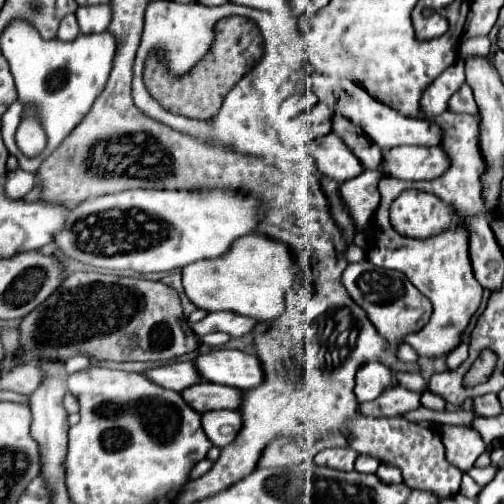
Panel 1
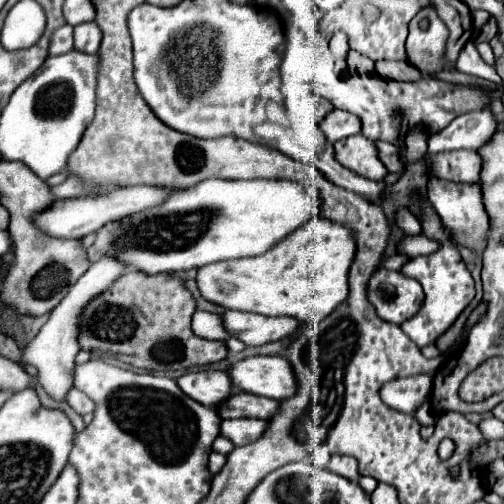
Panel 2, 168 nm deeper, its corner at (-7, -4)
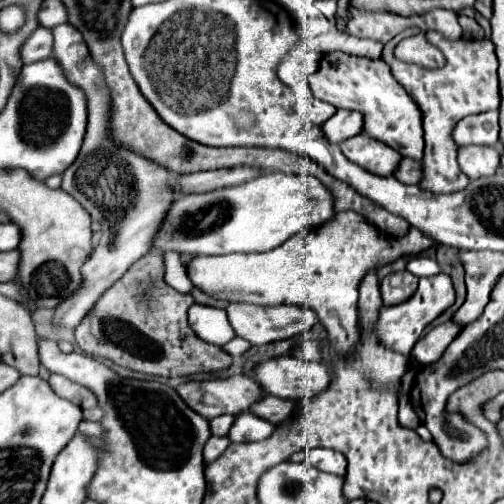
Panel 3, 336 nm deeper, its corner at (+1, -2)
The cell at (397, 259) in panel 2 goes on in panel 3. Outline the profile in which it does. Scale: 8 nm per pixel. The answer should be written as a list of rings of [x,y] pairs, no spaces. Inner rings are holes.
[[[424,256],[412,258],[412,260],[406,264],[406,270],[412,272],[414,276],[432,276],[432,274],[438,274],[438,272],[440,272],[436,260],[424,258]]]

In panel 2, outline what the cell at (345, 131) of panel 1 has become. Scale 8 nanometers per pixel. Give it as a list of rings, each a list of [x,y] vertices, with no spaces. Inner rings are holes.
[[[376,142],[378,152],[380,152],[380,160],[386,164],[388,172],[402,172],[404,162],[398,156],[398,148],[388,144],[388,142]]]

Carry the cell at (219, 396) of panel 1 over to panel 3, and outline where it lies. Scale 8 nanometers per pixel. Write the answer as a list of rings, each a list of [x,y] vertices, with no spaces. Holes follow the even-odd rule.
[[[266,394],[258,402],[254,402],[248,408],[248,412],[252,412],[252,414],[256,414],[256,416],[260,416],[260,418],[264,418],[270,424],[276,426],[276,424],[280,424],[284,418],[288,418],[292,414],[294,406],[296,406],[294,402],[288,402],[288,400],[282,400],[282,398]]]

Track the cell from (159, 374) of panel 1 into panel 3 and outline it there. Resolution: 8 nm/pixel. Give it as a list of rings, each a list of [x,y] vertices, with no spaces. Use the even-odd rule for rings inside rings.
[[[246,374],[204,382],[182,382],[176,390],[192,410],[208,420],[220,414],[236,416],[264,394]]]

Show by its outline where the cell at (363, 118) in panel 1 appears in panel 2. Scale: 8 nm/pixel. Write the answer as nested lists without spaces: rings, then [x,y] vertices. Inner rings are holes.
[[[472,110],[454,118],[442,132],[428,138],[428,152],[446,150],[478,150],[498,130],[498,120],[492,110]]]

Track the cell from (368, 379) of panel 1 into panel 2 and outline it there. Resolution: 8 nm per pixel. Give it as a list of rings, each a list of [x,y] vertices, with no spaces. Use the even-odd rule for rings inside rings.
[[[418,374],[414,378],[400,378],[392,380],[382,388],[382,400],[406,414],[414,414],[420,404],[428,400],[432,388],[432,376],[428,374]]]

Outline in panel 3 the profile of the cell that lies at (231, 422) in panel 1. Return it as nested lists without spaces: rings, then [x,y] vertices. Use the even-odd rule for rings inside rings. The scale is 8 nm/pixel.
[[[244,412],[240,416],[236,416],[228,438],[230,442],[256,442],[256,440],[264,440],[272,434],[274,426],[262,418],[256,418],[250,412]]]

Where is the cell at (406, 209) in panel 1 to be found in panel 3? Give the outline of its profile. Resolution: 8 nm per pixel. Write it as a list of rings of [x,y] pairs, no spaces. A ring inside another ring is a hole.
[[[406,28],[404,32],[398,34],[388,44],[384,44],[382,50],[382,60],[392,68],[394,78],[406,88],[410,90],[412,98],[416,98],[420,110],[424,110],[424,140],[426,140],[426,148],[424,148],[424,158],[422,158],[422,178],[418,182],[418,186],[426,192],[432,194],[454,194],[464,190],[470,180],[460,174],[460,168],[456,166],[456,144],[452,142],[452,126],[468,116],[468,114],[480,114],[480,112],[488,112],[488,110],[498,110],[500,106],[500,92],[498,92],[498,60],[492,48],[490,40],[446,40],[442,34],[428,30],[426,32],[426,40],[436,46],[444,58],[446,58],[446,66],[438,68],[438,70],[428,70],[428,68],[420,68],[408,62],[402,62],[394,56],[394,48],[402,38],[408,38],[418,34],[418,28]]]

